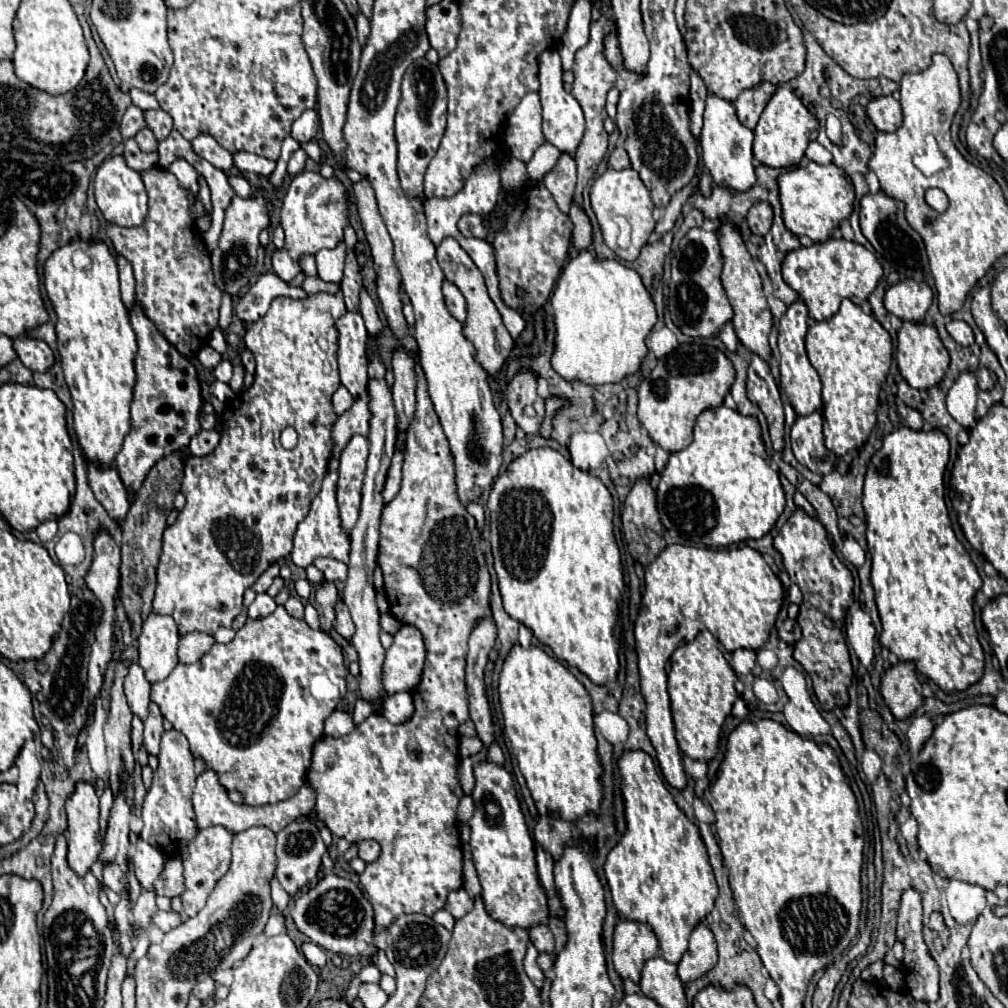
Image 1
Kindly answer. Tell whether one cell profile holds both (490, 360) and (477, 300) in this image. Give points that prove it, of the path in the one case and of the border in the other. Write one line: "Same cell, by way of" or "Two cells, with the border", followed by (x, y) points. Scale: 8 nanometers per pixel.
Same cell, by way of (484, 330)

